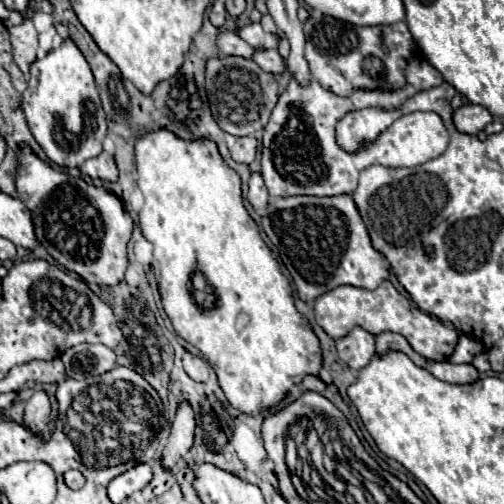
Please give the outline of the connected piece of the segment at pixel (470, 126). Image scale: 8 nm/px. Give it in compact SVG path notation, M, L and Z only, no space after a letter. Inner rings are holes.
M464 104L462 108L458 108L454 112L454 122L456 122L456 128L460 132L478 134L484 128L484 116L486 116L486 124L490 124L494 120L494 116L484 106Z

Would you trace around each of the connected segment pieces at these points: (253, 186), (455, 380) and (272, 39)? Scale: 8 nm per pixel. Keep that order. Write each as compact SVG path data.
M252 172L248 182L248 202L254 206L254 210L262 210L268 206L268 190L264 186L264 180L260 172Z
M440 362L438 364L438 378L450 384L468 384L476 382L478 370L472 364L452 364L452 362Z
M260 23L246 24L246 26L238 26L236 34L246 40L252 48L278 48L278 40L284 36L282 32L278 34L266 34L262 30Z

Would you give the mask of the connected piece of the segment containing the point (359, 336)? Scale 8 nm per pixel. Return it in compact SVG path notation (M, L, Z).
M356 326L344 338L336 340L336 350L338 350L338 356L350 368L360 370L370 362L372 354L376 352L374 350L374 336L370 332L366 332L364 328Z

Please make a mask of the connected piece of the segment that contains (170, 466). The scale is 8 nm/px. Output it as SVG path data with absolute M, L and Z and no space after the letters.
M182 402L176 418L172 422L172 430L170 430L170 438L168 444L164 446L162 454L160 454L160 464L166 470L174 470L178 460L182 458L182 454L186 454L192 448L194 442L194 412L190 408L188 402Z

